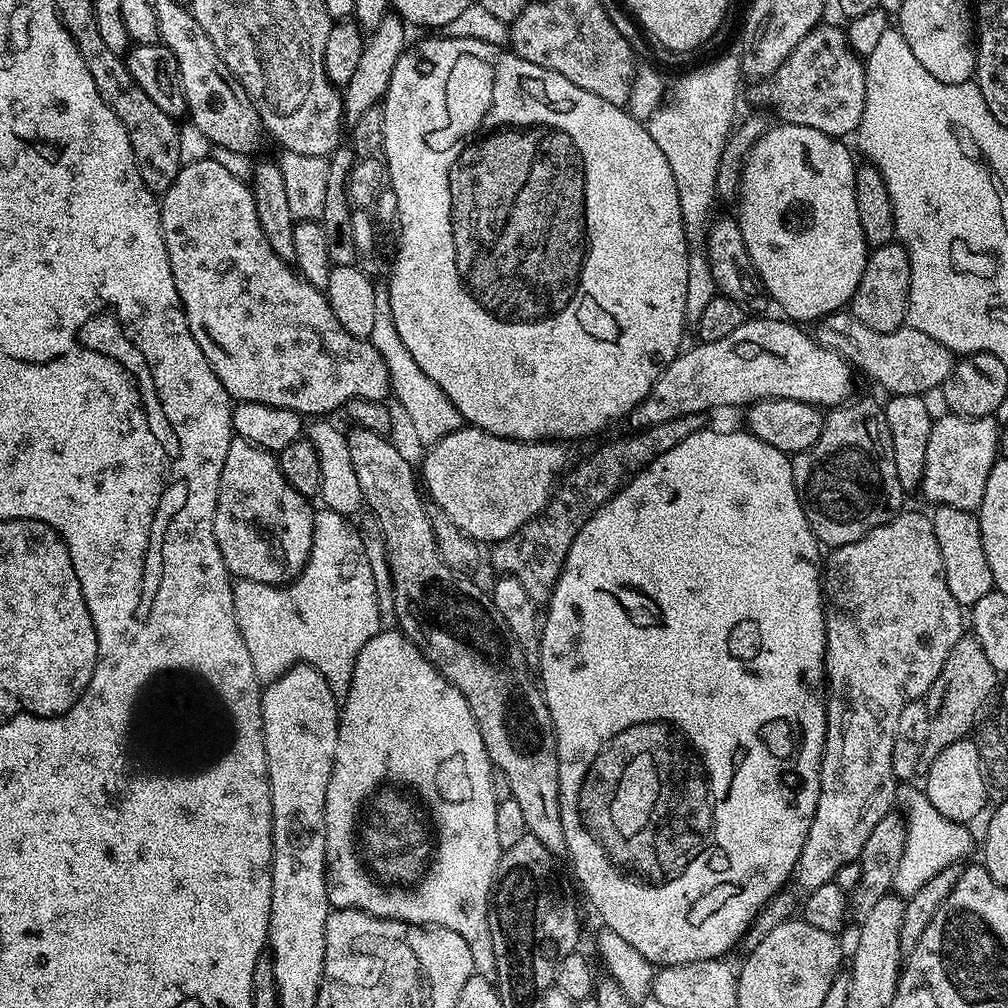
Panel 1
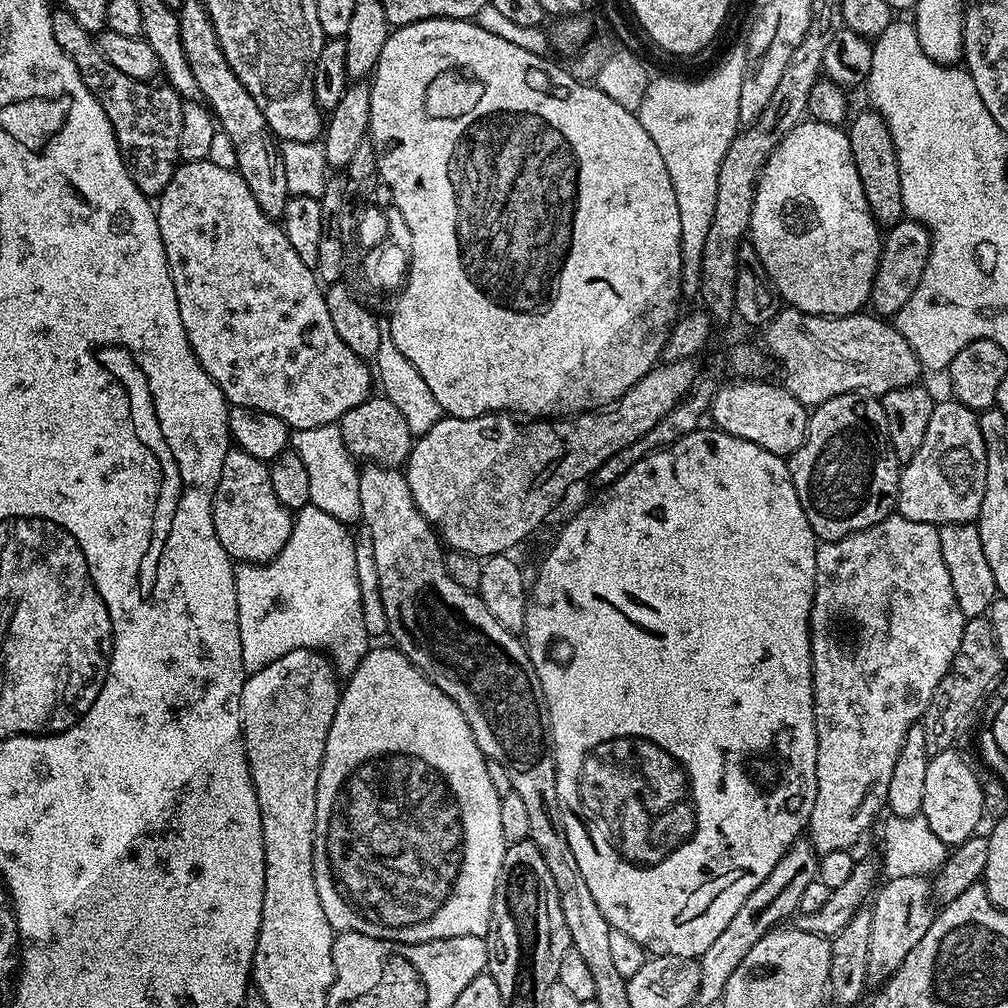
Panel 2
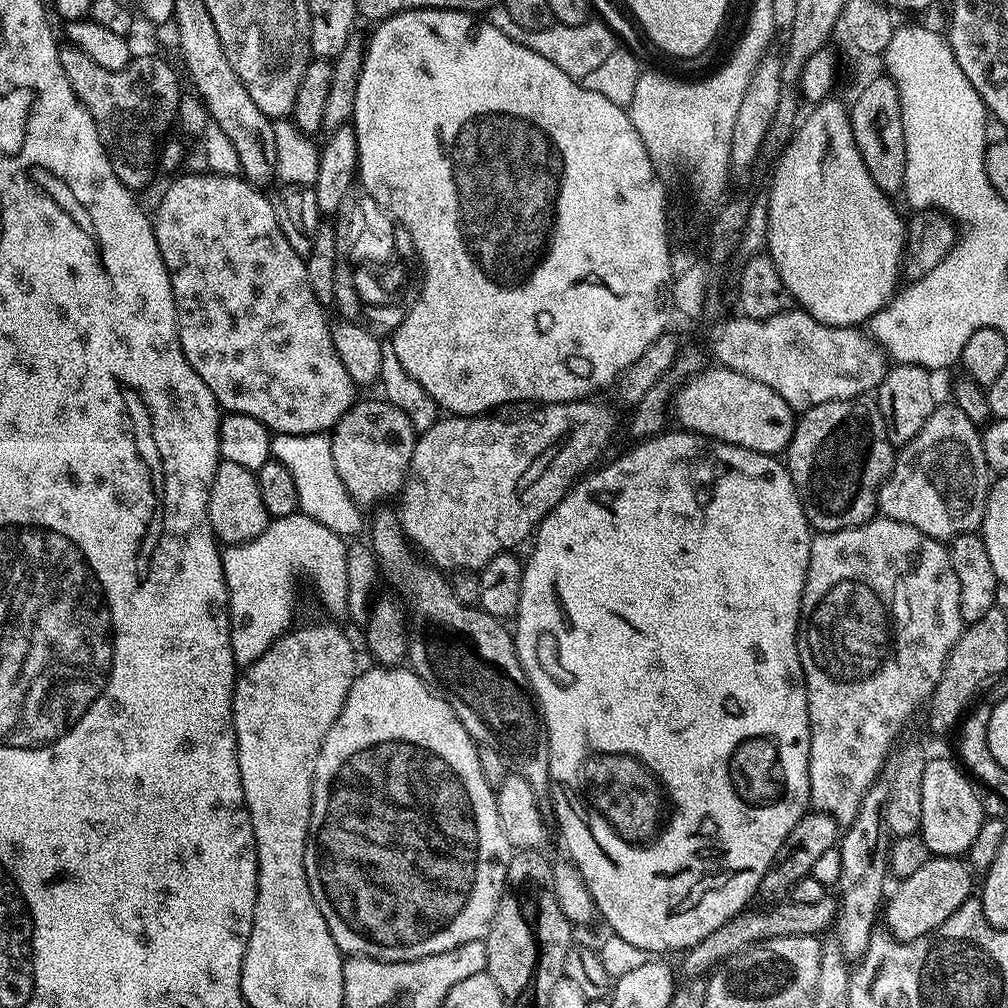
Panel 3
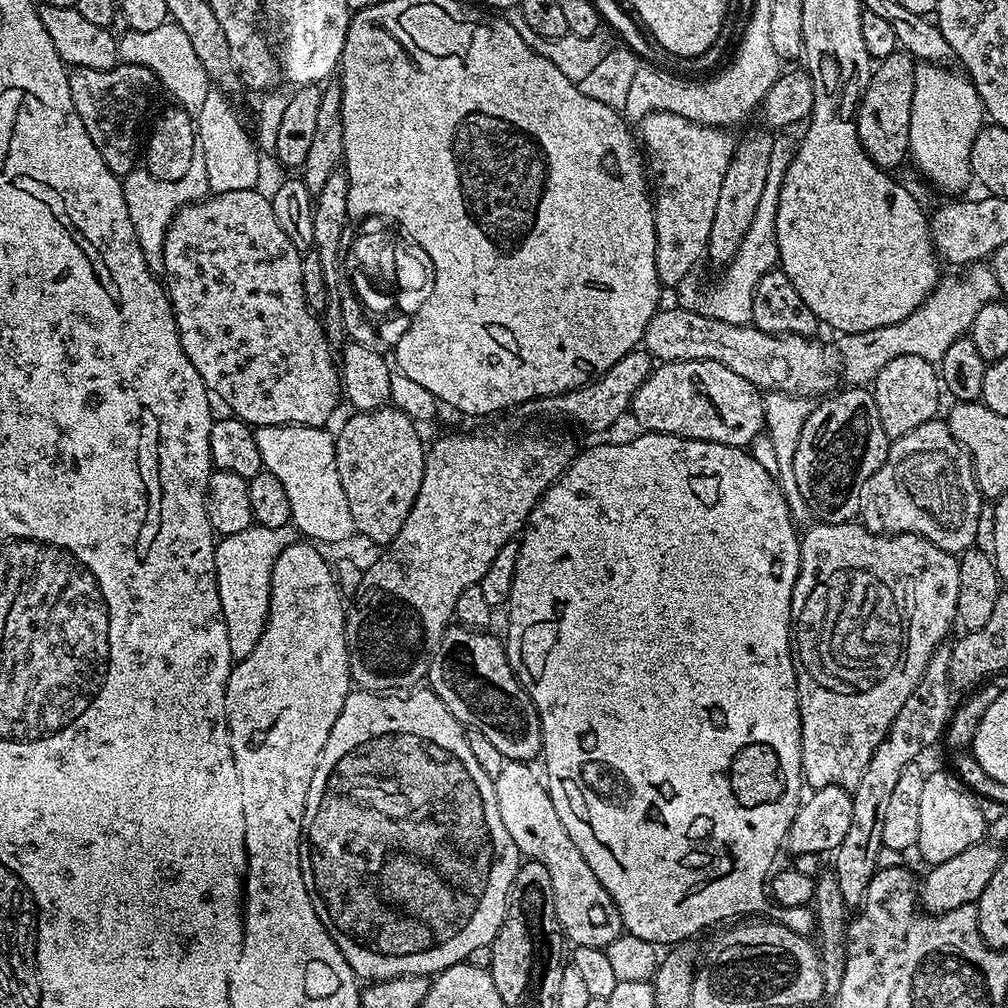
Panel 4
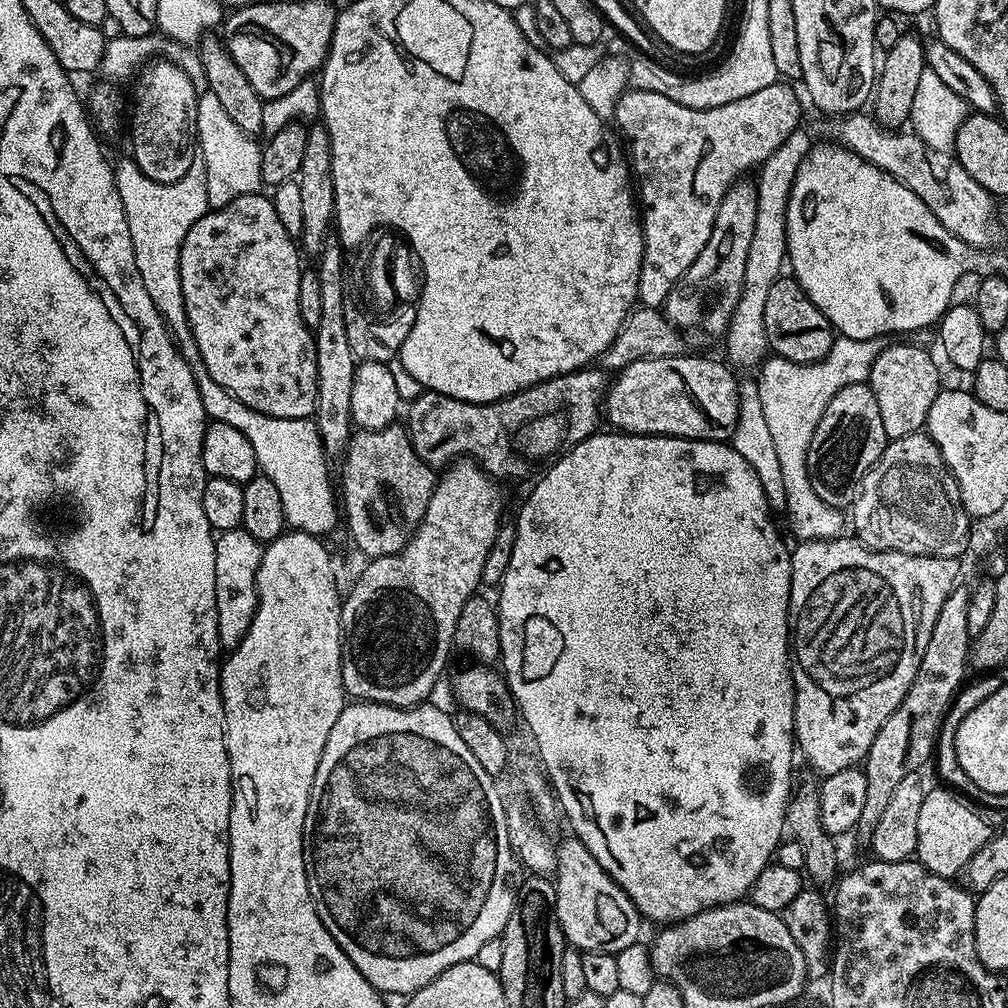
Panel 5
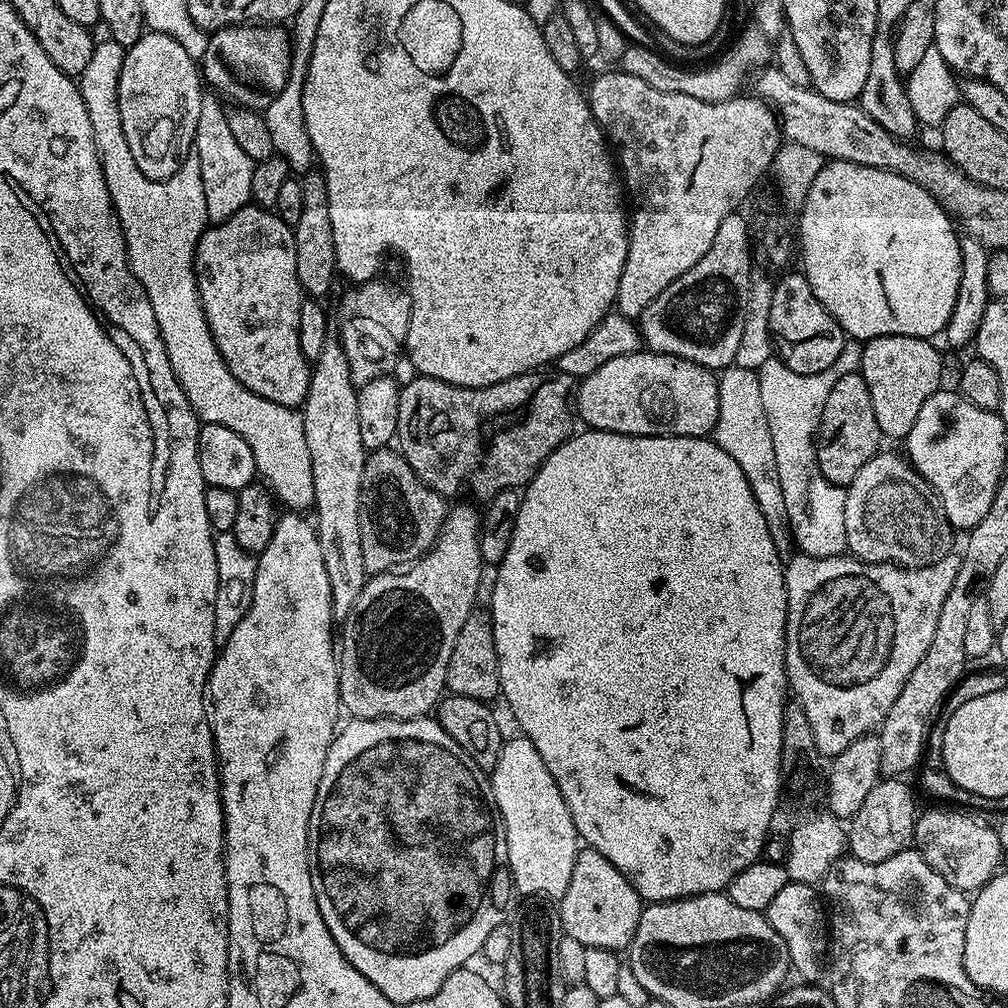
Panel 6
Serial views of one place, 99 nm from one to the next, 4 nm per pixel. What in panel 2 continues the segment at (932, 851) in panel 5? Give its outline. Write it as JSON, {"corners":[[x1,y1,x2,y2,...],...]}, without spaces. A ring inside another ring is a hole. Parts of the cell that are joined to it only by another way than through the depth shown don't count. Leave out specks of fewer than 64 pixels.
{"corners":[[949,750,929,759,926,766,926,798,922,798,920,807,930,830,934,830,934,834,938,834,938,838,949,846,961,844,977,835,979,828,976,827,980,820,985,819,977,769,972,769,958,753]]}

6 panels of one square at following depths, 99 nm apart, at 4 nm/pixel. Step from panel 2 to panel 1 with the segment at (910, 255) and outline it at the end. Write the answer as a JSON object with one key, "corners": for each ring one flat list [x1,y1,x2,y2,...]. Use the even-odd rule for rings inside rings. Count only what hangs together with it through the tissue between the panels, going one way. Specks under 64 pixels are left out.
{"corners":[[893,242,881,248,871,249,866,270,862,274,862,282,858,282,858,290,854,290,850,301,850,311,858,318,858,322,866,322,870,330,889,332,905,327,908,318,908,295,910,294,910,258,904,245]]}

